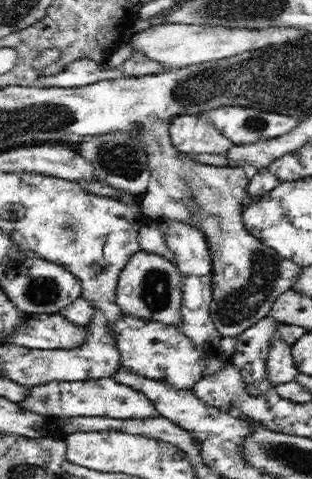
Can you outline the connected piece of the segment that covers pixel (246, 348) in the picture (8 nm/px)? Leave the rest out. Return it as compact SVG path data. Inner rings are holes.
M269 312L237 337L236 349L230 359L241 370L251 394L261 394L270 388L267 381L263 381L263 368L280 328L280 322Z

